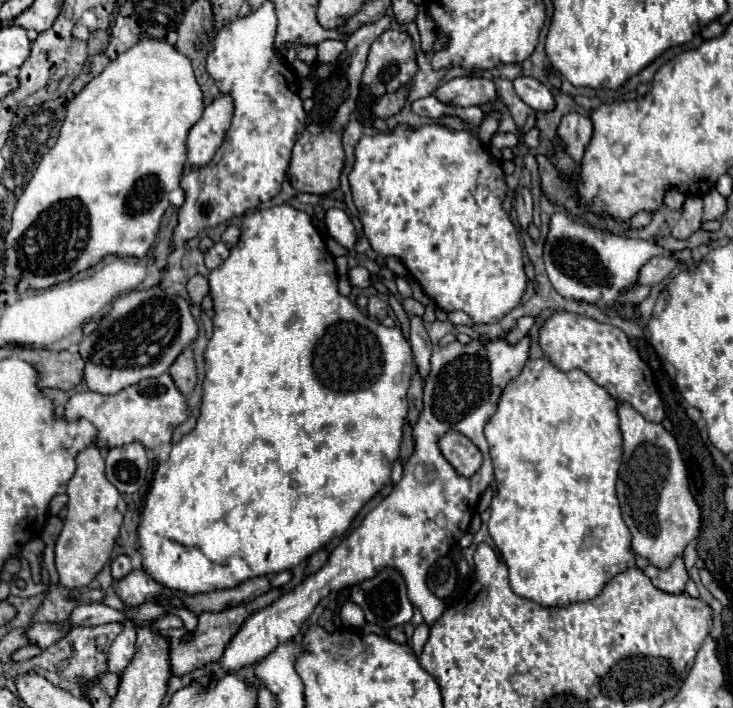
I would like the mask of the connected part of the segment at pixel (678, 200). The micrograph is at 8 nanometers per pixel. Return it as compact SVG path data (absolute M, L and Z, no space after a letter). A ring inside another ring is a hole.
M668 190L668 192L664 194L664 204L666 204L668 208L682 208L682 204L684 204L684 194L680 194L678 190Z

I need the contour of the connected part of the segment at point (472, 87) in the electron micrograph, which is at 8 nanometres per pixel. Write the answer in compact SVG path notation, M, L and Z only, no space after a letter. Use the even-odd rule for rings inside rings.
M460 76L444 86L440 86L436 92L440 100L454 106L482 106L496 100L496 88L492 80L478 78L478 76Z

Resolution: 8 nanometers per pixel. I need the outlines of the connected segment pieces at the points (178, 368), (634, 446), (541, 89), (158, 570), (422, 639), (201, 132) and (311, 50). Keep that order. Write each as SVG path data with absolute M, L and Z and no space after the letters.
M190 346L176 358L176 362L170 368L170 374L176 386L180 388L180 392L184 392L186 396L192 394L198 378L196 378L196 364L194 364L194 354Z
M630 404L618 406L622 434L622 462L618 470L616 496L622 518L632 534L630 550L646 558L652 566L666 570L674 558L700 534L700 508L688 488L686 466L678 444L662 424L644 420Z
M518 76L514 80L514 90L536 112L552 112L556 108L552 92L534 78Z
M280 204L246 214L240 240L230 248L228 260L210 272L208 282L216 314L214 334L204 352L206 380L200 418L196 422L196 428L172 446L170 458L158 464L138 528L144 570L164 588L186 594L234 588L244 580L256 576L290 570L308 556L312 556L316 550L326 546L332 538L340 538L350 528L362 506L370 498L374 498L386 486L386 482L390 482L392 462L398 460L404 436L402 428L408 414L406 392L414 372L410 342L404 338L402 330L398 326L386 328L378 320L364 316L346 296L338 292L334 258L328 252L318 230L312 226L312 218L302 210Z
M422 622L420 626L416 626L416 630L414 630L414 634L412 634L412 650L416 652L416 654L420 654L420 648L424 648L424 644L426 644L426 640L428 640L428 632L430 632L430 628Z
M218 96L212 104L204 108L202 118L192 126L186 138L186 166L188 170L198 170L206 166L218 146L224 140L224 132L232 120L232 104L228 104L228 96Z
M304 46L297 47L297 58L304 61L307 64L313 64L316 61L317 47L316 46Z

